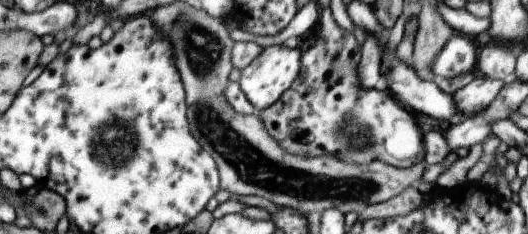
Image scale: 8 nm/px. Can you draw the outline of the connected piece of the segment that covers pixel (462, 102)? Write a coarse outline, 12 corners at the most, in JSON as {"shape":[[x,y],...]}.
{"shape":[[473,78],[452,94],[466,117],[490,104],[503,80]]}

